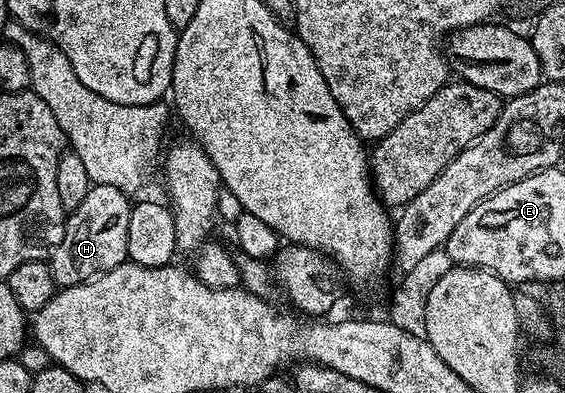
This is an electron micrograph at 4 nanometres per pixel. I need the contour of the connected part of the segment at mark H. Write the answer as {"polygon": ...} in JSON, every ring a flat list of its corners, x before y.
{"polygon":[[112,185,91,186,88,197,80,201,78,207,69,212,64,229,64,237,60,245,56,245,49,256,50,272,54,275,54,282,59,288,74,287,77,283,86,283,90,279,97,279,105,271,116,269,128,259,128,217,132,206,131,196,125,195,120,189]]}

